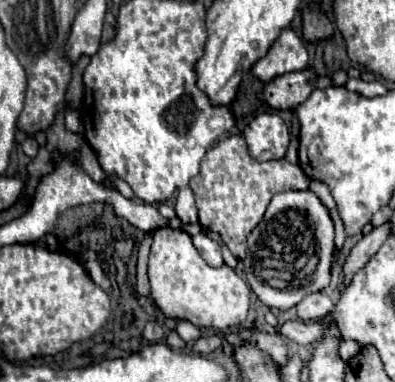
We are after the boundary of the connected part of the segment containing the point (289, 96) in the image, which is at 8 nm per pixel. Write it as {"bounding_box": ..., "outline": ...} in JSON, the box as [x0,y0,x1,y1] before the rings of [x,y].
{"bounding_box":[262,68,316,110],"outline":[[[312,68],[304,72],[290,72],[276,76],[264,86],[262,98],[274,110],[292,110],[312,94],[314,78],[316,74]]]}

